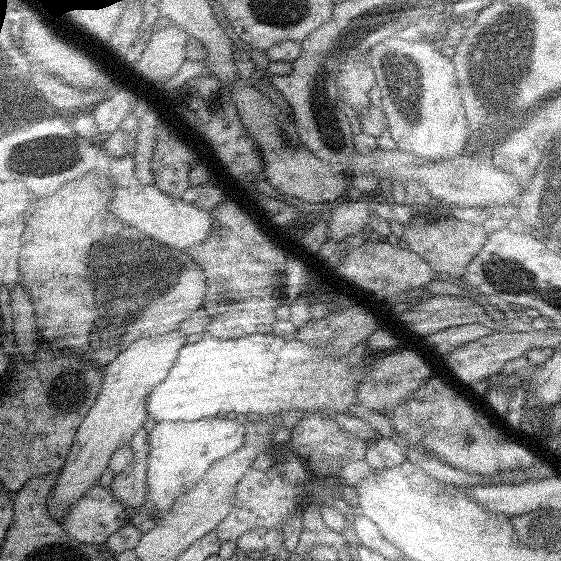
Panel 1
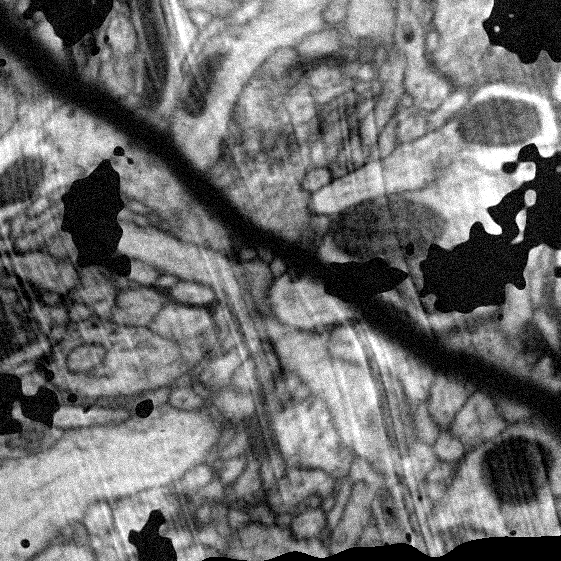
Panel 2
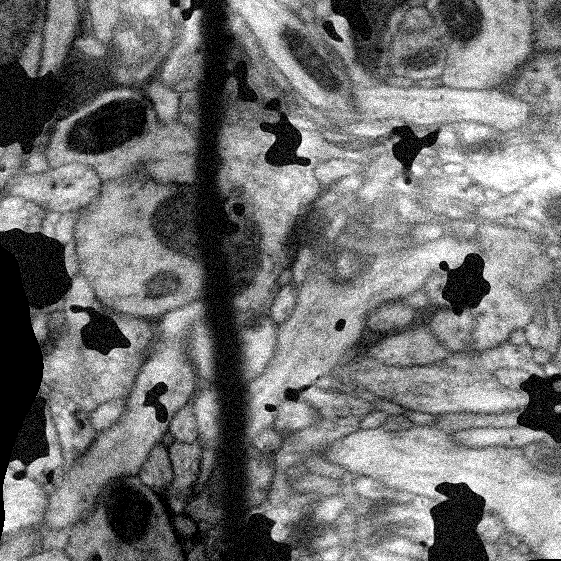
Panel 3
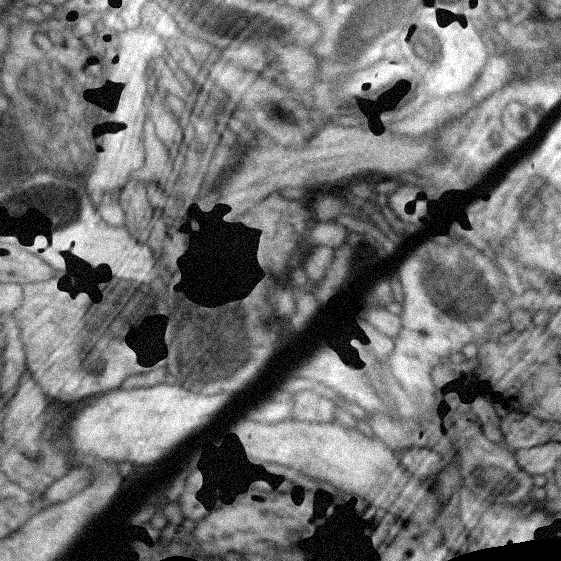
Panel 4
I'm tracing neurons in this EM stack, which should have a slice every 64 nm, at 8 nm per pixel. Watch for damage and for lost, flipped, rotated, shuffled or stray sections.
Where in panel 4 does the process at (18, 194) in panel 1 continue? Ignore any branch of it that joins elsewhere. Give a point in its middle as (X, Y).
(8, 264)

